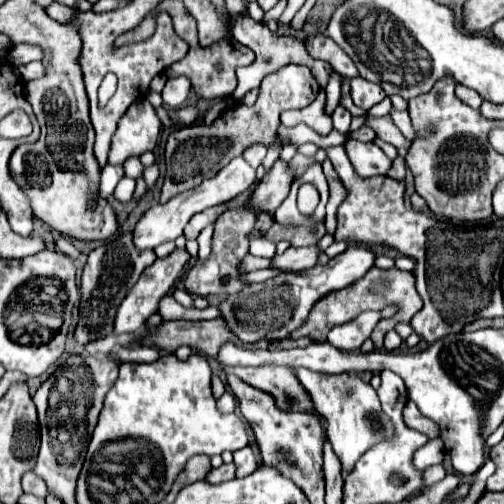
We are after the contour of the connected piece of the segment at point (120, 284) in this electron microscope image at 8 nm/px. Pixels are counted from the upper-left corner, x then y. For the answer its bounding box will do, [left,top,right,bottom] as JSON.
[75,234,157,344]

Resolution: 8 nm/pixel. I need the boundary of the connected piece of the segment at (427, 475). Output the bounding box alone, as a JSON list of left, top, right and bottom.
[423,464,445,486]

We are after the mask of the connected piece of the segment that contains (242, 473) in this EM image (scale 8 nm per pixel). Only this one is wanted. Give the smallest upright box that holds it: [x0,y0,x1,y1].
[233,446,257,478]

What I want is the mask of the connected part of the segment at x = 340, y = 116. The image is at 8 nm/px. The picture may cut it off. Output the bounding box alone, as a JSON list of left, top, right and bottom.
[333,106,351,132]

